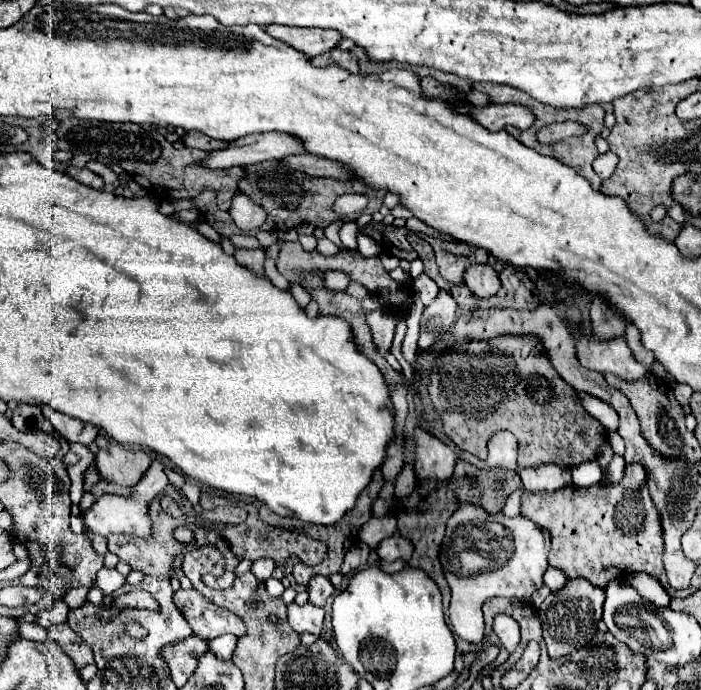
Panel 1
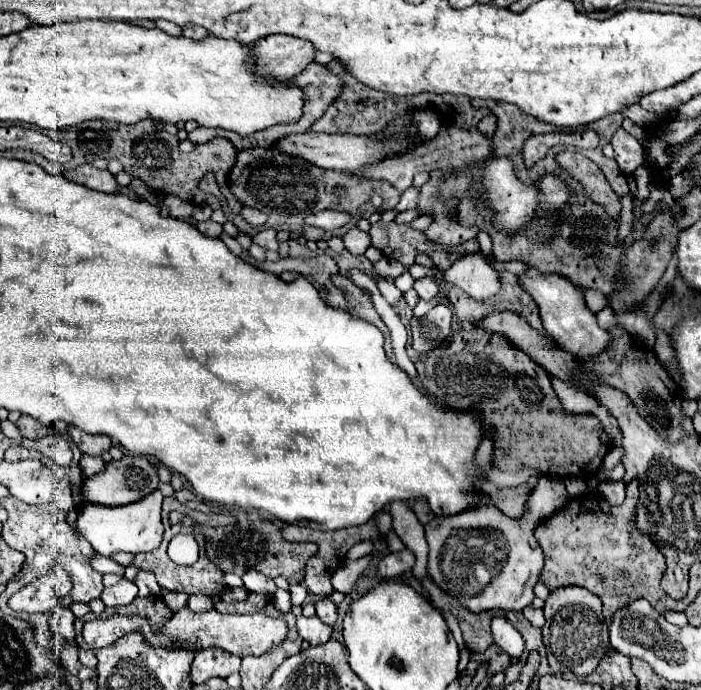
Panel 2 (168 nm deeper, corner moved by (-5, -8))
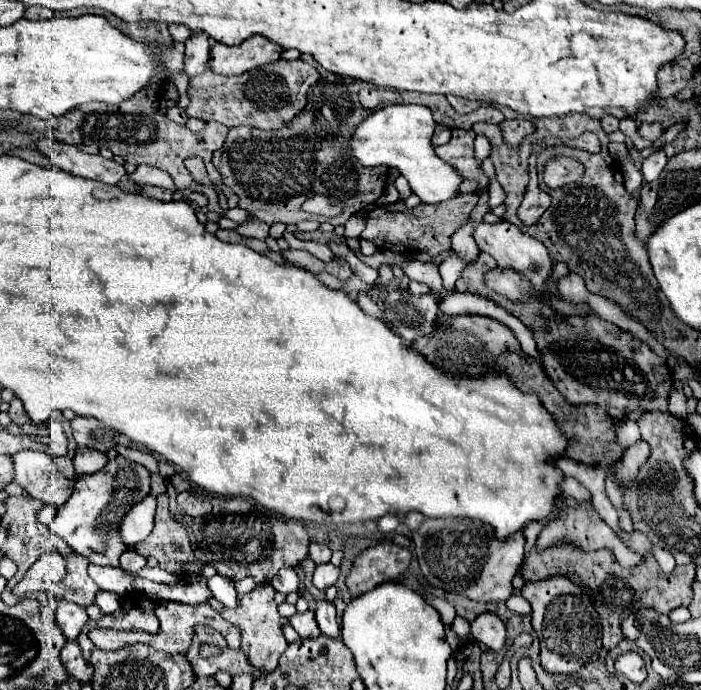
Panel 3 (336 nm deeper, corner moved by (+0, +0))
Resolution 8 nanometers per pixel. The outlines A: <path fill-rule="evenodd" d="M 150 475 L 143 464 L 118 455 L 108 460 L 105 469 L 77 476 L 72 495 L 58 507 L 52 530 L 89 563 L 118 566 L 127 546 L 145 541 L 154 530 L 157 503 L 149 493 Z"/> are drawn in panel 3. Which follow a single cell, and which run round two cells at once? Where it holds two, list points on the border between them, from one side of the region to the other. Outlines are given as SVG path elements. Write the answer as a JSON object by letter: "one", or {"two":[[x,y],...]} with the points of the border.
{"A":{"two":[[148,492],[119,520],[117,533],[127,545]]}}

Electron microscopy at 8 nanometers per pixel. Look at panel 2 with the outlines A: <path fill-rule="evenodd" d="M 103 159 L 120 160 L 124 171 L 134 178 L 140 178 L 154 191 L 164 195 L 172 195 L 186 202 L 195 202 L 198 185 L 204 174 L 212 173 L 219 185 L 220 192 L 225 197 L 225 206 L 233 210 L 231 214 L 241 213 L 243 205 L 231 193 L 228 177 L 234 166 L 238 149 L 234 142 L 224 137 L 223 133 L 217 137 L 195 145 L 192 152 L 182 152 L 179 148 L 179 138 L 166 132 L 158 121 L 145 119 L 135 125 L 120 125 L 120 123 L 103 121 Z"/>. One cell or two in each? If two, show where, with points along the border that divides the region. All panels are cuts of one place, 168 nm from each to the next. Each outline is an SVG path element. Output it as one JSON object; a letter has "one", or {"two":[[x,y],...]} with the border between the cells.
{"A":"one"}

